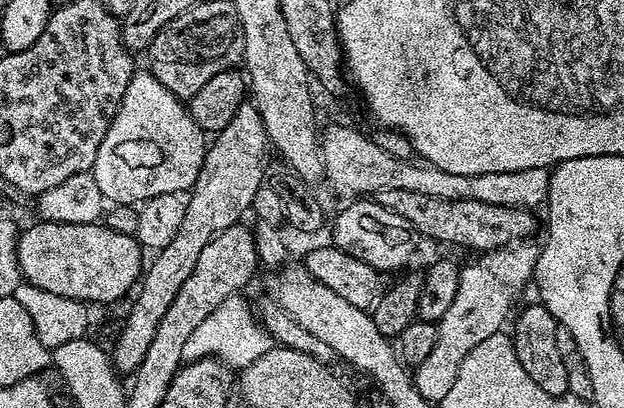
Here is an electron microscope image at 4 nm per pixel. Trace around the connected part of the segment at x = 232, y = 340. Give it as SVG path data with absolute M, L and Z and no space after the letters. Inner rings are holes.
M240 295L230 296L213 314L205 318L200 326L197 326L197 330L183 348L183 357L186 361L214 358L232 369L242 370L253 365L273 347L271 337L259 324L252 309L250 312L242 300Z

